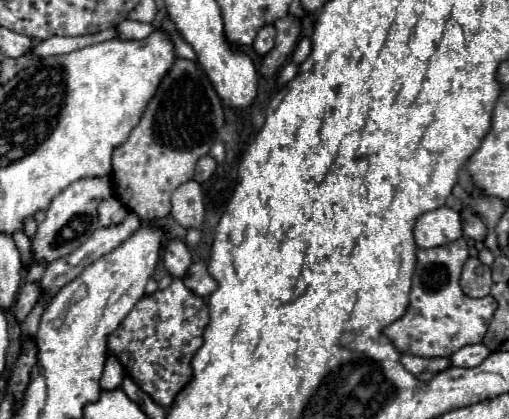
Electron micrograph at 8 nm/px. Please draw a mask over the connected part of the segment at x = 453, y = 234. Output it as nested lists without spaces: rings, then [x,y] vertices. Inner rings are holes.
[[[442,206],[422,214],[414,226],[418,248],[436,248],[462,238],[462,218],[456,210]]]

